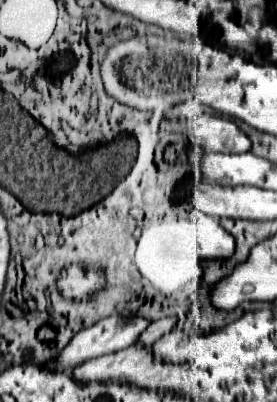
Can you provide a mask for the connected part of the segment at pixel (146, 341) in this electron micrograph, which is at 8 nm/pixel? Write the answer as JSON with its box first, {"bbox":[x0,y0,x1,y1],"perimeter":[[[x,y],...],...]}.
{"bbox":[138,317,178,345],"perimeter":[[[169,317],[160,320],[154,321],[150,327],[148,327],[148,331],[138,339],[142,345],[150,345],[150,343],[156,343],[162,335],[166,335],[166,333],[170,333],[173,331],[178,323],[177,317]]]}

